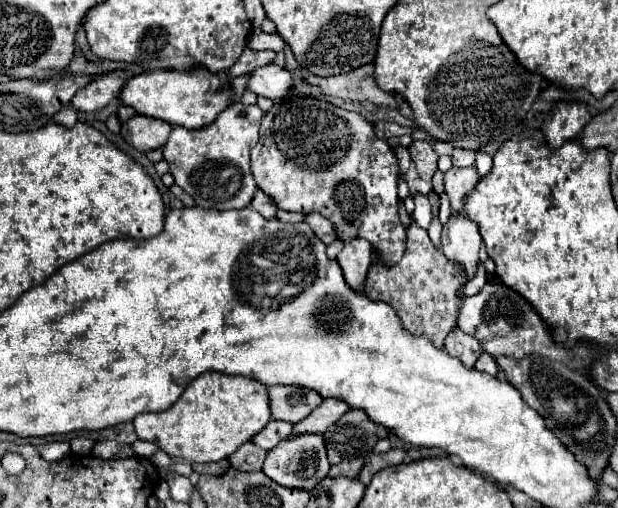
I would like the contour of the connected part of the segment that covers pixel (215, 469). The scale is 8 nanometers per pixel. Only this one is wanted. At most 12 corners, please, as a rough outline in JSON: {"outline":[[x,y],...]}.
{"outline":[[193,463],[191,467],[199,475],[221,475],[231,463]]}

